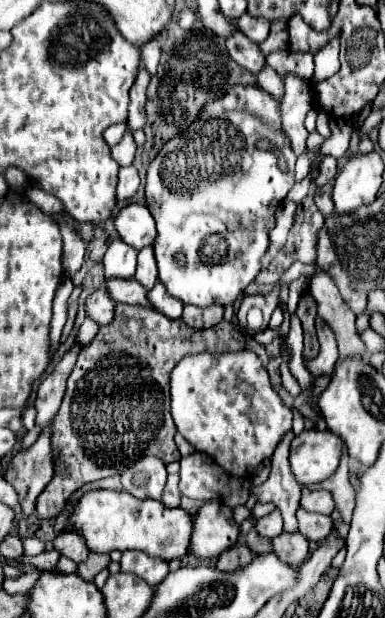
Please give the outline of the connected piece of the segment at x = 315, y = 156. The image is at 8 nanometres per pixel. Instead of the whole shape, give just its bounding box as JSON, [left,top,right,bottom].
[280,74,322,178]

